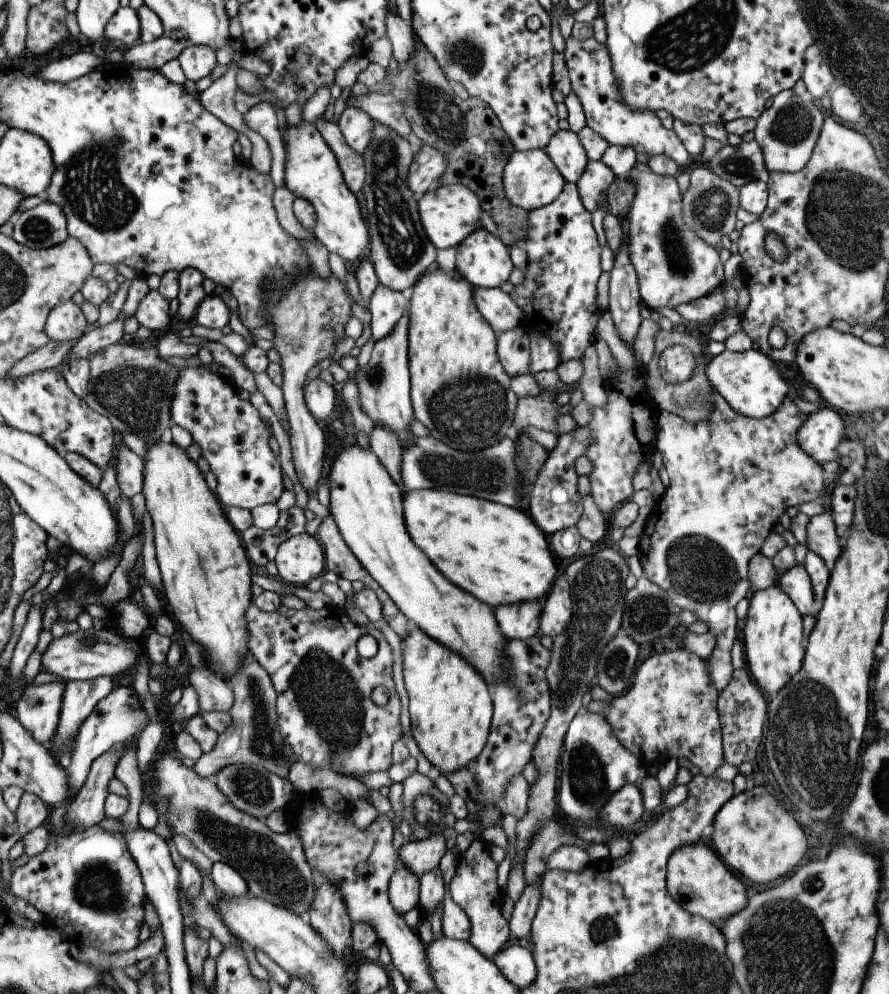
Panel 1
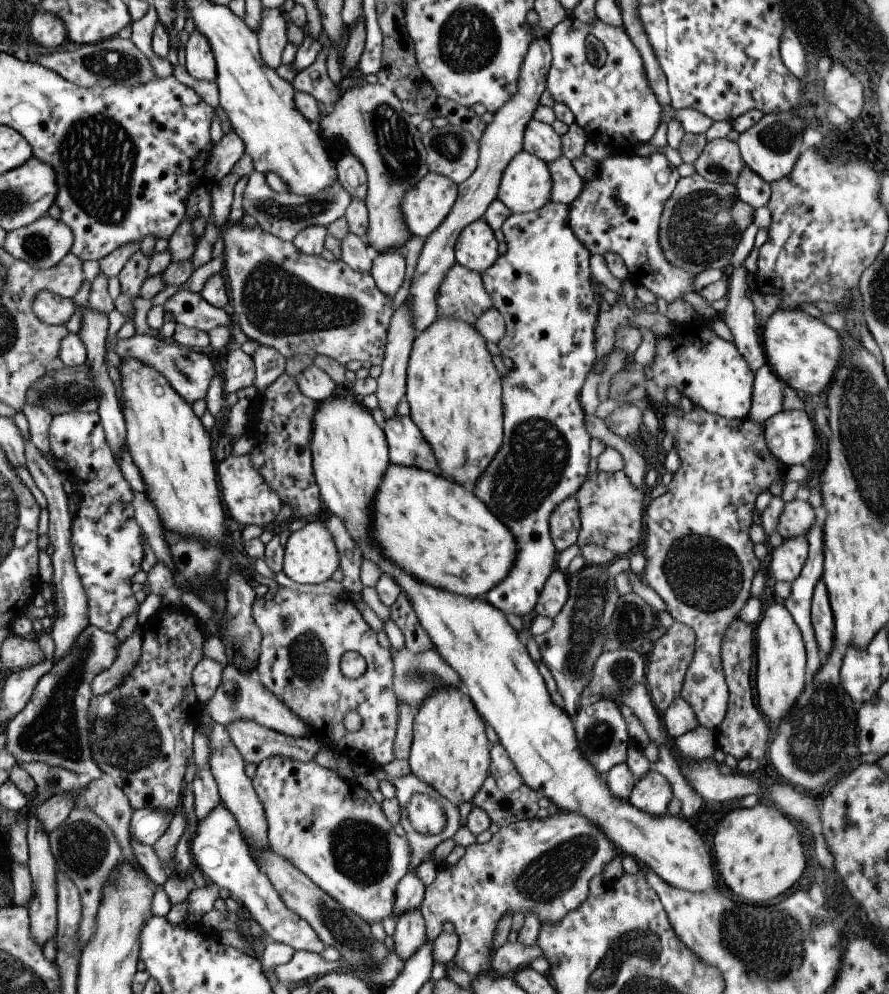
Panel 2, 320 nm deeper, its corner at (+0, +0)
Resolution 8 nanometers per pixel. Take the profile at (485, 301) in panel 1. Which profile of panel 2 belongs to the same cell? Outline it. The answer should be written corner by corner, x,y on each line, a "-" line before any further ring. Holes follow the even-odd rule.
455,263
443,276
435,296
435,306
436,318
446,315
474,325
477,318
493,304
483,287
480,274

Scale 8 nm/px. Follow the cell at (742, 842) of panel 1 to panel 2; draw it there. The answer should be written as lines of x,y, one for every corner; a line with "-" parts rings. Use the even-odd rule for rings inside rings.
757,803
751,808
737,808
728,812
722,820
713,838
713,860
715,860
717,876
735,896
751,904
769,902
785,894
803,874
805,862
803,862
803,848
799,842
799,833
795,830
792,821
783,816
777,808

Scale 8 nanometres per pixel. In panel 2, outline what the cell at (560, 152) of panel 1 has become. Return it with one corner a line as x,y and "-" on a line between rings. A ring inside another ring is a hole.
530,119
522,135
522,150
545,163
561,156
561,138
550,125

